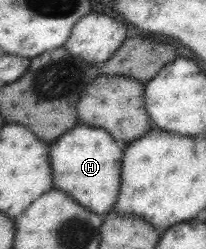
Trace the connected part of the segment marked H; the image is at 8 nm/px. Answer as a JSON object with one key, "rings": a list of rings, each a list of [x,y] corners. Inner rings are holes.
{"rings":[[[80,122],[50,143],[50,162],[54,188],[68,192],[78,204],[89,208],[99,215],[112,212],[114,203],[118,202],[121,166],[124,159],[125,141],[114,140],[104,128],[96,128]]]}

